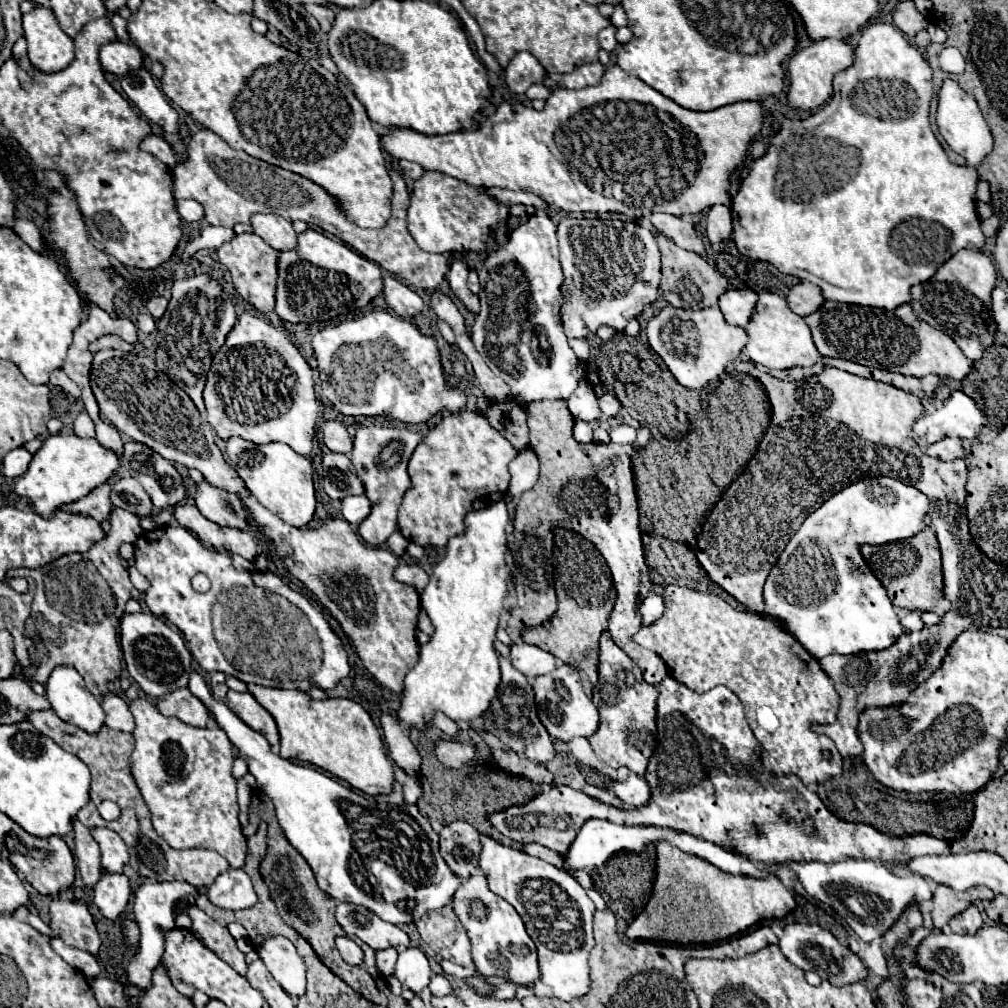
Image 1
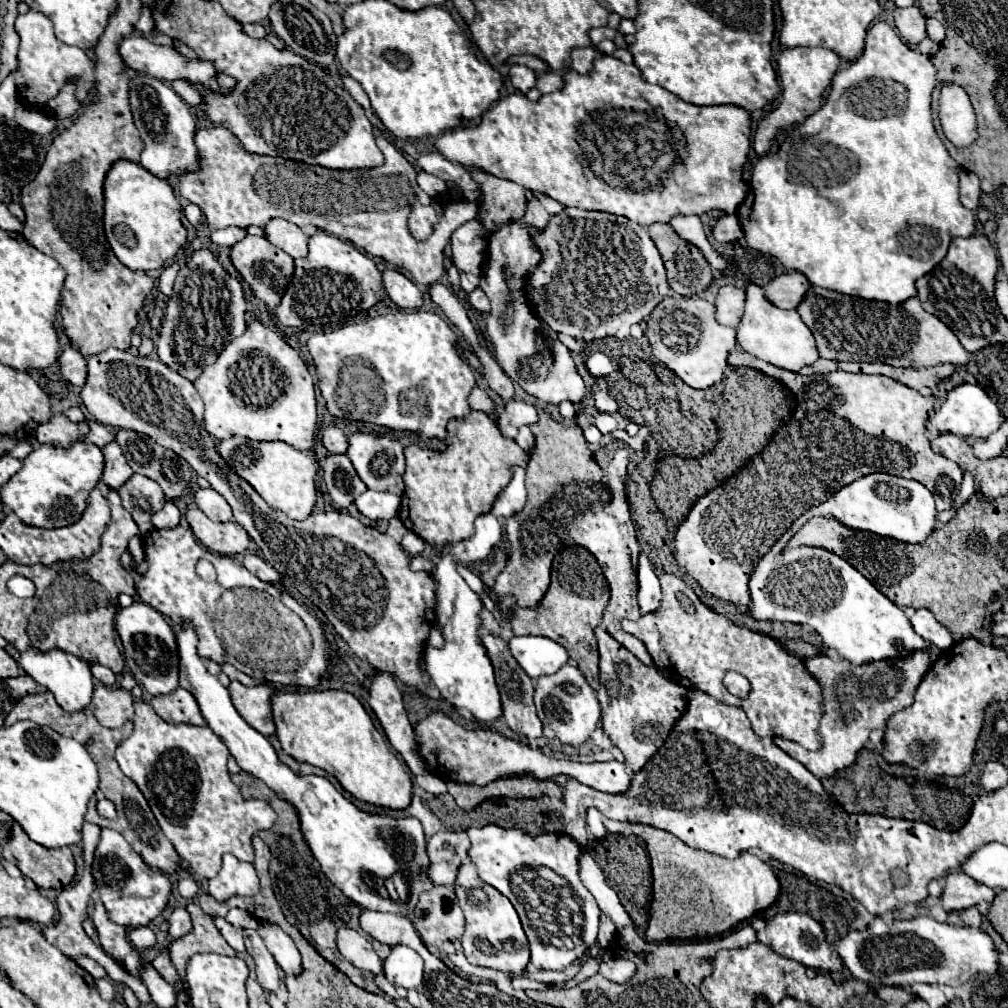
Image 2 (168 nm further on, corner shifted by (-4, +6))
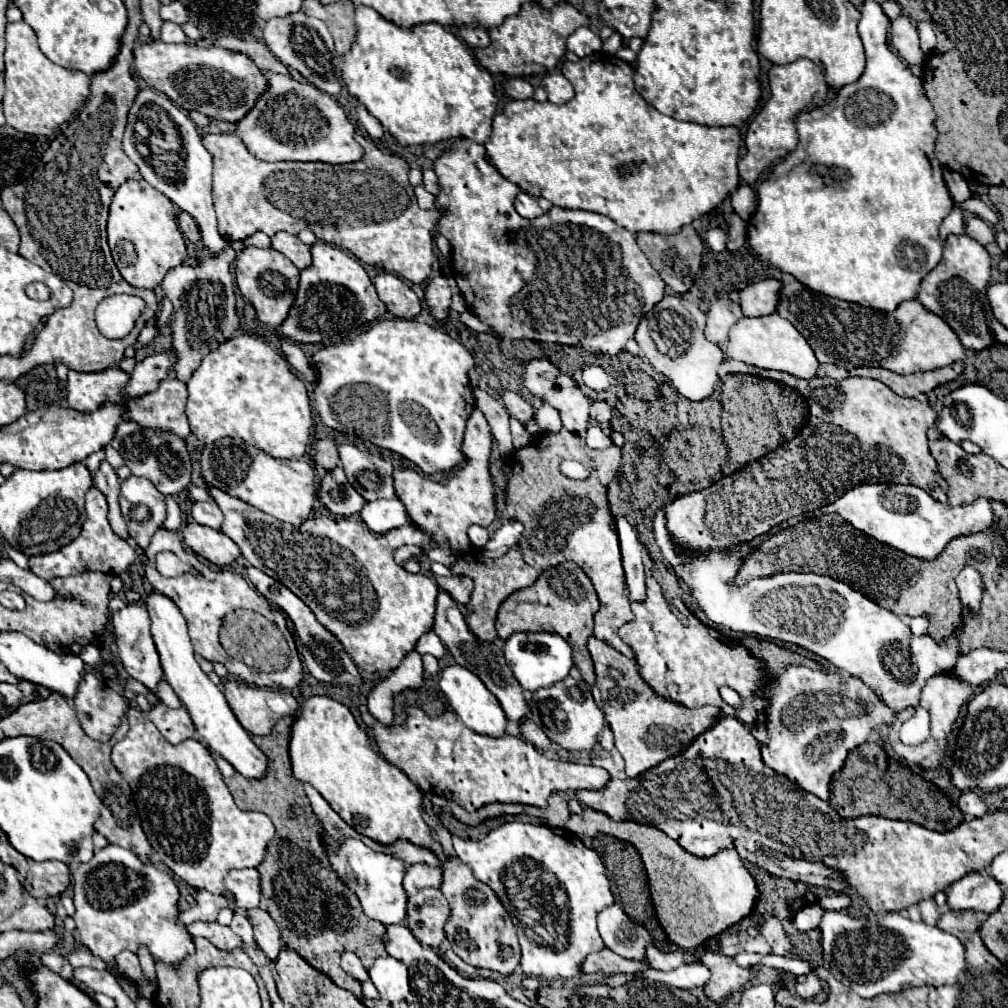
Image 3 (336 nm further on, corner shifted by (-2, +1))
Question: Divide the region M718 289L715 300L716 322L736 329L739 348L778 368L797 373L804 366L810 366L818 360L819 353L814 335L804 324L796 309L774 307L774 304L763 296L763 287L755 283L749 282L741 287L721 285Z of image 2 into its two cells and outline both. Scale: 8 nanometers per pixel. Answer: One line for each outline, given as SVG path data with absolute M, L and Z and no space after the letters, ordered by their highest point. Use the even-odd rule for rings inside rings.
M749 282L744 289L746 291L745 309L742 320L736 326L738 347L760 360L791 372L798 373L804 366L814 364L819 357L816 341L796 309L774 307L774 304L763 296L761 285Z
M736 285L718 286L716 296L715 319L718 324L736 329L745 309L746 291L744 286Z

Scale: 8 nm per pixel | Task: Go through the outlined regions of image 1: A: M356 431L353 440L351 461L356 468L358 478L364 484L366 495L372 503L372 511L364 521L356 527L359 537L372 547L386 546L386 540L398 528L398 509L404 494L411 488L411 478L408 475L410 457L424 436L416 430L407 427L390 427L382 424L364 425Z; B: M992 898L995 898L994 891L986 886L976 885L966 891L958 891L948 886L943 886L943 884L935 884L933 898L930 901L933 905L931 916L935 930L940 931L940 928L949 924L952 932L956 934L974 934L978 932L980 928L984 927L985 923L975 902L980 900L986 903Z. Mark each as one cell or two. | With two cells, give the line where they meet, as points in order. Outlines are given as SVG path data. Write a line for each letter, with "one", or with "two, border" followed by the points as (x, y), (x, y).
A: one
B: two, border (974, 903), (970, 903), (957, 913), (949, 923)

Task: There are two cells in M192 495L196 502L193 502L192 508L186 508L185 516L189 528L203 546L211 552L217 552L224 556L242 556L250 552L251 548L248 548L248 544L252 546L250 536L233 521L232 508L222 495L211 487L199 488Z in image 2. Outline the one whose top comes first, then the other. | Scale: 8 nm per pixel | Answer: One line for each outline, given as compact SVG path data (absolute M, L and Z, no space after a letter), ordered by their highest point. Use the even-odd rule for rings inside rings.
M199 488L192 495L196 500L193 502L194 506L204 512L210 520L218 523L233 521L232 508L214 488Z
M196 506L186 508L185 516L194 536L211 552L224 556L242 556L250 552L252 541L247 532L234 521L218 523L210 520Z

